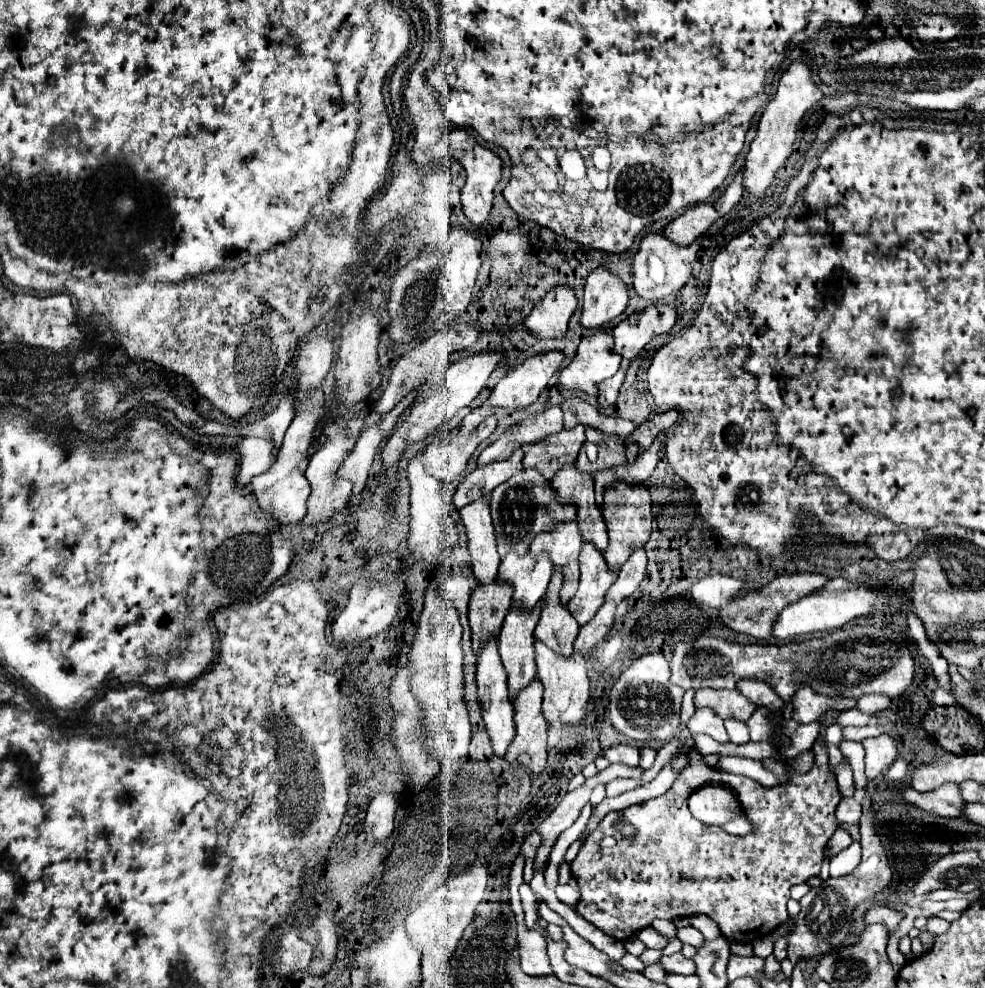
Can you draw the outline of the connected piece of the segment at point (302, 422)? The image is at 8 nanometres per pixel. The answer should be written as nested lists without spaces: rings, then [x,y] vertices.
[[[318,389],[312,393],[312,397],[306,403],[300,403],[294,415],[294,421],[290,423],[286,435],[284,435],[284,443],[280,447],[280,453],[276,457],[276,463],[262,475],[256,475],[252,479],[252,487],[258,499],[258,505],[264,509],[266,515],[280,519],[280,521],[288,521],[288,523],[298,523],[304,519],[306,515],[306,501],[310,495],[310,485],[304,477],[304,471],[308,467],[308,445],[312,441],[312,433],[316,429],[316,425],[320,423],[320,419],[326,415],[326,393],[324,389]]]

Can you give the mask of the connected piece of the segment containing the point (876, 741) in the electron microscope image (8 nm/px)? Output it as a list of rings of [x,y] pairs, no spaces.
[[[890,735],[870,737],[864,741],[866,749],[866,777],[878,777],[896,759],[896,741]]]

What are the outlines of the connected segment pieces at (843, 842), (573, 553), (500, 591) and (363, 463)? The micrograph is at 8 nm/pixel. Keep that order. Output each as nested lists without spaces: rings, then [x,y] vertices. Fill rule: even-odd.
[[[836,829],[836,833],[830,837],[830,841],[828,841],[828,845],[830,845],[830,851],[832,851],[832,855],[836,855],[838,851],[842,851],[842,849],[846,849],[848,845],[852,843],[852,837],[844,831],[844,829]]]
[[[574,519],[568,523],[556,523],[556,527],[552,527],[550,531],[536,535],[536,539],[530,545],[530,551],[534,555],[540,551],[546,551],[550,555],[550,561],[562,567],[564,571],[564,585],[560,591],[562,603],[568,603],[578,587],[578,579],[580,579],[578,555],[582,549],[580,535],[582,535],[580,523]]]
[[[478,583],[470,597],[470,627],[472,627],[472,647],[480,647],[480,639],[488,639],[488,635],[496,637],[506,611],[512,603],[512,587],[506,583]]]
[[[396,409],[396,413],[384,415],[380,419],[380,423],[376,423],[372,429],[366,429],[364,433],[360,433],[360,437],[358,437],[352,453],[342,463],[338,475],[346,477],[346,479],[350,479],[354,483],[354,489],[352,489],[354,495],[364,489],[366,479],[368,479],[368,471],[370,471],[374,455],[378,451],[378,445],[386,437],[386,431],[392,429],[396,417],[398,417],[398,409]]]

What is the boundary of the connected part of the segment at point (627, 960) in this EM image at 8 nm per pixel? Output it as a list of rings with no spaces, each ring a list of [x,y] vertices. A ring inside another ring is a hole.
[[[626,953],[626,955],[620,959],[620,965],[622,965],[624,969],[628,969],[628,971],[644,971],[644,963],[642,963],[638,957],[630,955],[630,953]]]

